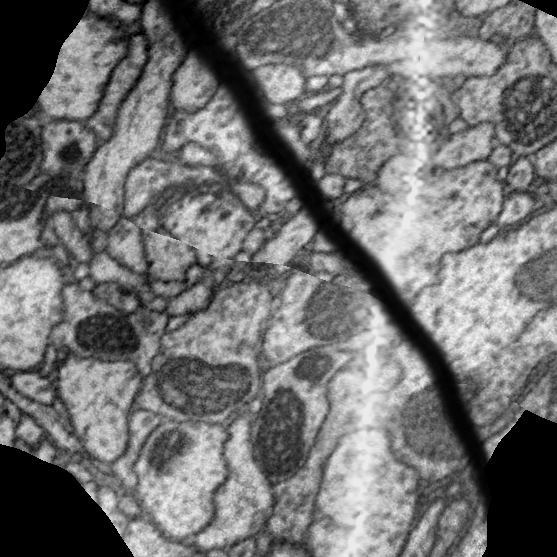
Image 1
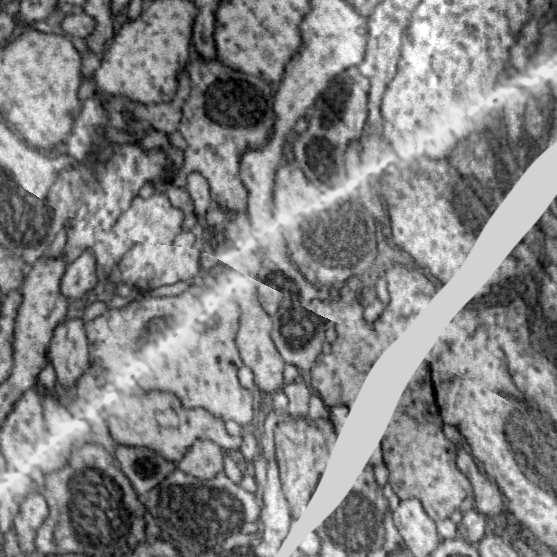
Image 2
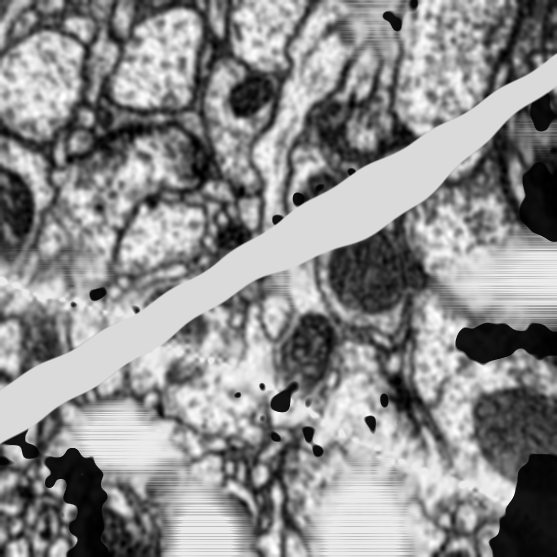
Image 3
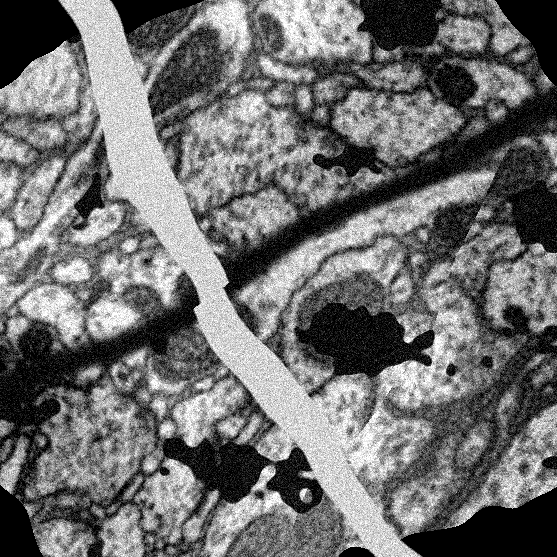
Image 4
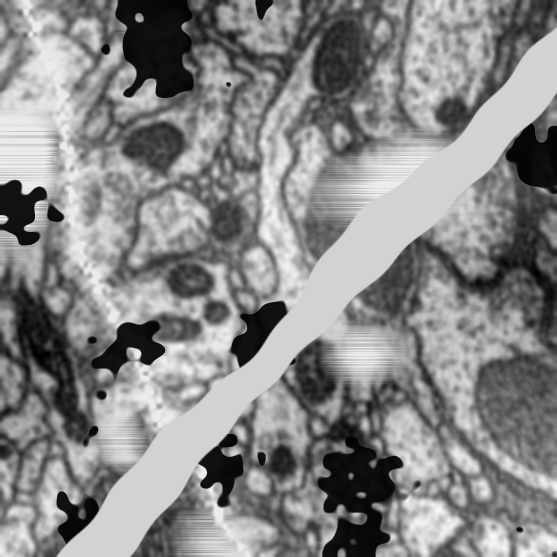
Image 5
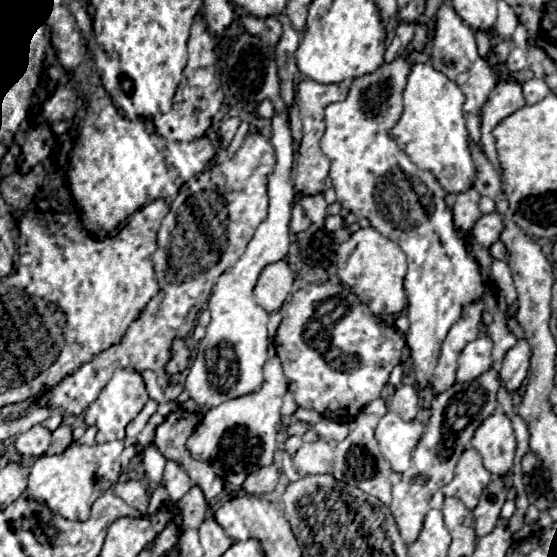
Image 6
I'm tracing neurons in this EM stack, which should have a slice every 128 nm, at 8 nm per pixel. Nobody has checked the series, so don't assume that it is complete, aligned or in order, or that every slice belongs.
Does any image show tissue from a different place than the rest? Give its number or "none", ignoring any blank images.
none

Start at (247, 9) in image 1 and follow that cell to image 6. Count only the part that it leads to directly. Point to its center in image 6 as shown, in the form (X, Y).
(425, 554)

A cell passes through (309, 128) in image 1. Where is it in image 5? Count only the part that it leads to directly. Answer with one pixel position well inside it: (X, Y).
(257, 481)

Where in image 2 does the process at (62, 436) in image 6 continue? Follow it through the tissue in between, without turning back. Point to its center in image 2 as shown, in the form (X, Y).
(472, 529)

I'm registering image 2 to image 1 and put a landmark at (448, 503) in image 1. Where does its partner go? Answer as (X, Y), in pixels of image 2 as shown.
(521, 131)

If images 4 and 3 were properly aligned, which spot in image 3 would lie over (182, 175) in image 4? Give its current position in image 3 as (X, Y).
(74, 280)

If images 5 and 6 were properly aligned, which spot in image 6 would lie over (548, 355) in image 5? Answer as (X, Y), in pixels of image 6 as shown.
(4, 288)

